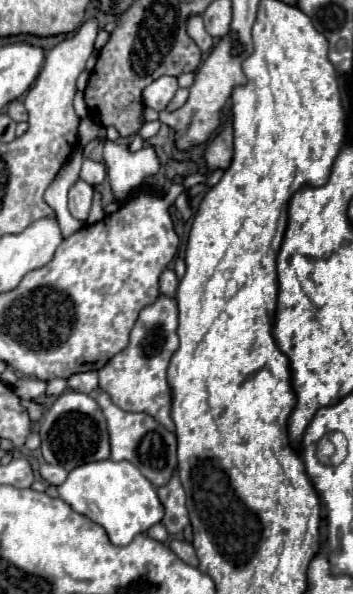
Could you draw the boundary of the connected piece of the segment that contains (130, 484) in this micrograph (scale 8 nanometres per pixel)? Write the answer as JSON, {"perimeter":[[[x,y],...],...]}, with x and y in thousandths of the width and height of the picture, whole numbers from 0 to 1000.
{"perimeter":[[[306,771],[215,785],[164,822],[164,832],[210,862],[283,882],[323,919],[368,916],[385,899],[414,896],[465,869],[465,852],[442,832],[442,818],[357,774],[323,778]]]}

